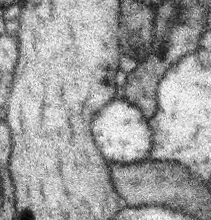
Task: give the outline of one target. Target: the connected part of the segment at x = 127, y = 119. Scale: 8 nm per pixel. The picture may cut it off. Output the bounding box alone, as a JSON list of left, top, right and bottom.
[91,98,152,164]

